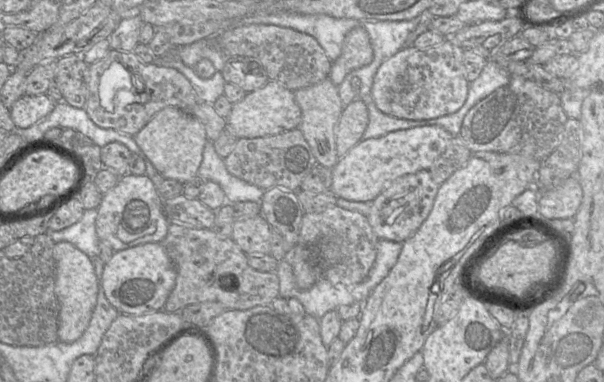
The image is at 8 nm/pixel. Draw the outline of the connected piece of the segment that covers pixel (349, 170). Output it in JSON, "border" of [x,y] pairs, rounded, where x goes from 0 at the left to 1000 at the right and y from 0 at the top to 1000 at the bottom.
{"border":[[[709,327],[657,340],[624,361],[598,366],[550,440],[548,500],[588,529],[616,529],[652,469],[709,445],[737,395],[750,356],[730,330]]]}

